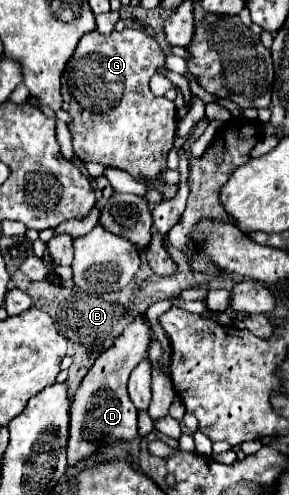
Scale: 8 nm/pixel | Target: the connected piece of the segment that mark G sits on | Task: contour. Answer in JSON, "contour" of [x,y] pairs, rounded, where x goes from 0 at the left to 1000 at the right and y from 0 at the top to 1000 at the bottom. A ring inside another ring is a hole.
{"contour":[[[478,59],[388,63],[353,71],[339,63],[298,67],[242,123],[228,127],[228,143],[215,152],[215,220],[242,228],[242,269],[256,289],[256,309],[284,325],[332,325],[367,337],[401,337],[464,354],[484,370],[512,374],[498,358],[540,362],[561,345],[574,345],[574,317],[595,301],[609,277],[609,212],[574,196],[540,196],[519,184],[519,156],[567,139],[574,111],[540,87],[533,75],[505,71]]]}

